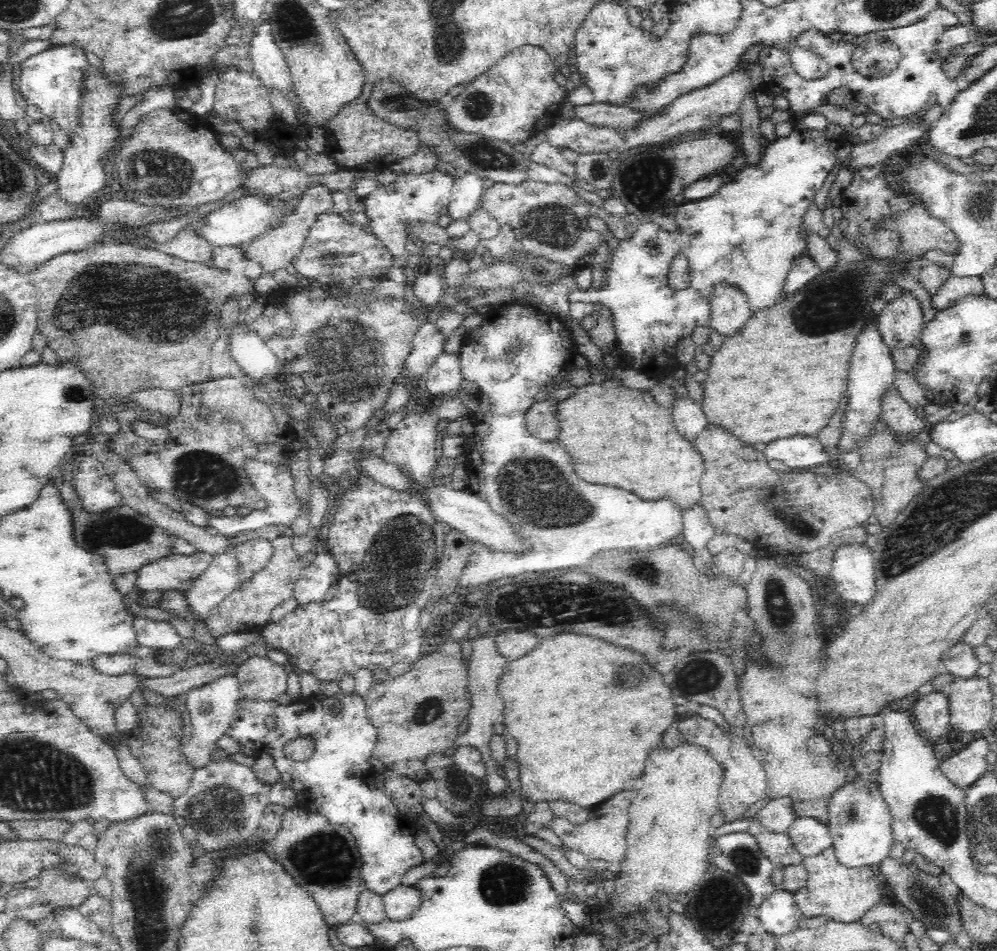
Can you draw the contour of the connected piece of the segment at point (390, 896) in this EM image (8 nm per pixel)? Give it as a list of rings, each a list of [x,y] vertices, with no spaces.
[[[401,884],[381,897],[387,918],[396,922],[407,919],[421,901],[420,891],[415,886]]]

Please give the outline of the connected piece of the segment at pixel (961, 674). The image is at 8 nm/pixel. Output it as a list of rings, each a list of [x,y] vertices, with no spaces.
[[[962,642],[950,648],[942,657],[943,672],[949,673],[954,678],[970,679],[976,675],[981,666],[976,658],[974,648]]]

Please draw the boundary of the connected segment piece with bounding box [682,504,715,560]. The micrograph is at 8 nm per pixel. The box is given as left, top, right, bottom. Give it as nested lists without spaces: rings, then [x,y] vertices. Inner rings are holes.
[[[696,504],[694,508],[684,511],[682,540],[694,546],[695,560],[699,559],[700,553],[706,548],[714,534],[715,530],[705,510],[701,508],[701,504]]]

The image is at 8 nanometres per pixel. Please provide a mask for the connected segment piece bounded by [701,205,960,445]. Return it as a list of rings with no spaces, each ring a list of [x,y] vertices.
[[[924,205],[914,206],[908,211],[900,214],[898,218],[886,222],[886,226],[890,229],[896,229],[900,233],[900,254],[892,256],[890,259],[874,259],[871,256],[862,254],[848,239],[843,238],[837,240],[836,252],[838,253],[839,266],[833,269],[830,273],[818,274],[817,278],[814,278],[810,283],[806,284],[802,290],[798,290],[796,294],[792,296],[786,296],[784,299],[780,299],[774,306],[768,309],[754,310],[752,316],[745,322],[745,325],[737,330],[734,334],[728,335],[724,342],[720,343],[720,346],[714,348],[712,358],[709,358],[709,365],[706,370],[706,378],[702,384],[704,386],[704,398],[702,398],[702,410],[706,414],[708,422],[712,422],[712,425],[720,426],[736,435],[742,442],[753,444],[768,444],[774,442],[776,438],[786,438],[788,434],[818,434],[824,426],[826,426],[829,420],[835,414],[842,396],[840,392],[847,390],[846,376],[848,376],[848,370],[851,362],[851,356],[853,353],[853,346],[856,340],[857,332],[865,325],[865,322],[872,317],[878,316],[879,310],[875,310],[870,307],[870,303],[877,298],[877,290],[883,282],[891,282],[893,275],[903,274],[906,271],[903,270],[903,266],[892,266],[890,260],[902,260],[906,256],[922,256],[927,250],[931,248],[940,249],[944,252],[957,254],[960,250],[960,239],[956,235],[956,231],[952,230],[952,227],[938,219],[936,215],[932,215],[928,208]]]

